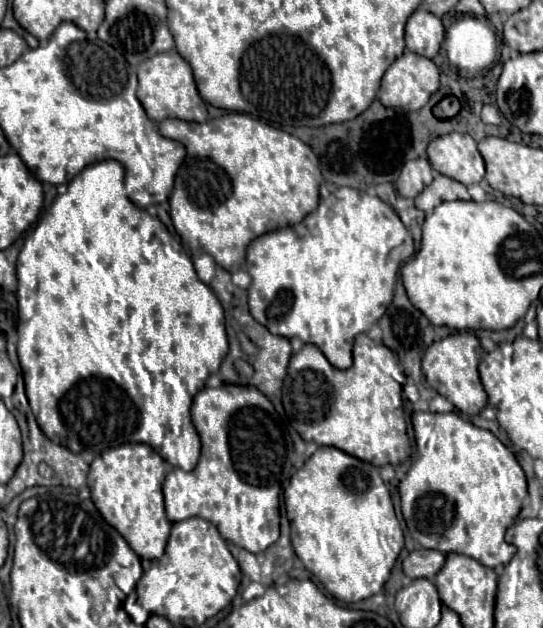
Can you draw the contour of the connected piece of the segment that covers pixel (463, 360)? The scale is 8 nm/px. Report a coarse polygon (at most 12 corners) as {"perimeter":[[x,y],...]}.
{"perimeter":[[474,333],[448,335],[422,355],[422,373],[460,413],[488,403]]}

